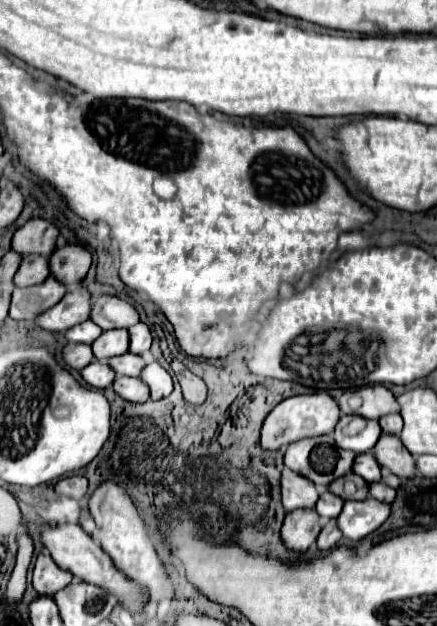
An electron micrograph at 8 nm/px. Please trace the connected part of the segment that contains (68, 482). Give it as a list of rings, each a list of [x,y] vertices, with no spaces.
[[[71,475],[71,477],[63,477],[55,485],[55,491],[63,493],[63,495],[69,495],[69,497],[75,497],[75,499],[81,499],[87,493],[87,485],[89,483],[87,483],[87,479],[83,475]]]

